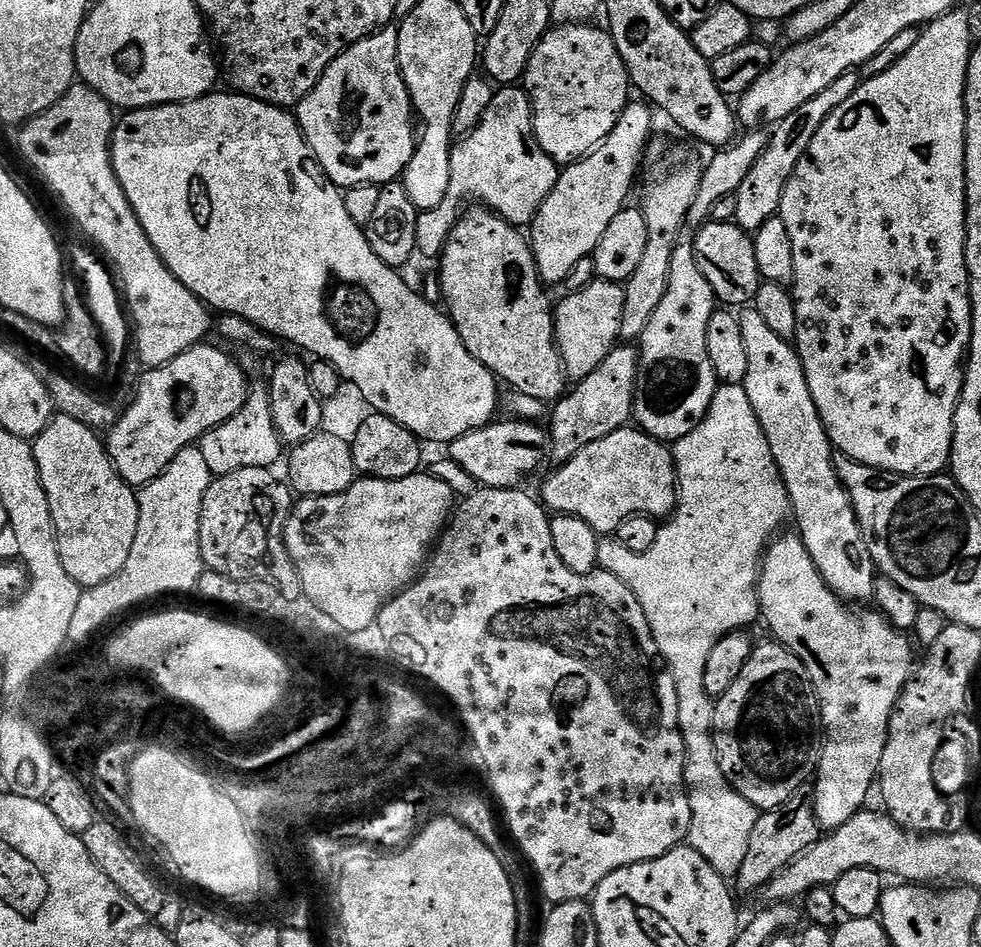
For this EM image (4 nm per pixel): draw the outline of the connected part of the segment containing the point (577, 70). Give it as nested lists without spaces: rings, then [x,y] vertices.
[[[581,22],[549,28],[524,71],[522,87],[532,104],[533,132],[542,150],[560,166],[597,148],[630,103],[626,66],[607,31],[592,26]]]

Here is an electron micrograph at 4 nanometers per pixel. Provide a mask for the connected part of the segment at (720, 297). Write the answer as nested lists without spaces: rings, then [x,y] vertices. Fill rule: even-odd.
[[[717,220],[701,224],[695,236],[698,270],[702,270],[706,282],[710,282],[710,290],[714,290],[717,301],[724,306],[751,305],[762,283],[752,236],[743,232],[734,222],[727,224]]]

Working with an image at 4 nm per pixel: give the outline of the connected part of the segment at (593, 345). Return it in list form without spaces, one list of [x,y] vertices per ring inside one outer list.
[[[597,278],[589,288],[583,288],[581,292],[568,292],[565,297],[554,308],[556,349],[564,363],[565,377],[569,381],[579,382],[594,374],[594,370],[602,366],[602,358],[617,347],[622,326],[624,289],[619,283]]]

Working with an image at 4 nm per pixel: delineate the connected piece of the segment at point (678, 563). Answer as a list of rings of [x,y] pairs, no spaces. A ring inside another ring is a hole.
[[[720,384],[714,394],[714,400],[710,402],[710,410],[706,414],[706,418],[702,422],[698,422],[698,426],[694,430],[690,430],[690,434],[686,434],[686,438],[675,441],[671,445],[671,450],[676,463],[676,508],[672,515],[659,525],[654,544],[644,553],[634,553],[628,550],[618,539],[604,538],[600,540],[598,546],[596,563],[603,571],[614,574],[619,580],[626,582],[626,586],[630,586],[634,598],[638,598],[638,606],[642,606],[642,614],[646,614],[646,622],[650,622],[650,634],[654,634],[654,642],[660,651],[663,667],[670,674],[670,678],[674,678],[674,691],[678,693],[678,726],[682,730],[682,738],[686,746],[684,784],[688,787],[688,797],[690,798],[690,830],[686,841],[687,847],[698,850],[698,854],[702,854],[702,858],[706,858],[706,862],[710,862],[710,866],[714,866],[714,870],[718,870],[718,874],[722,874],[726,878],[735,878],[738,870],[742,870],[742,862],[745,860],[746,850],[750,846],[750,833],[754,830],[758,809],[750,802],[746,802],[746,798],[742,798],[742,794],[738,794],[738,790],[734,790],[734,786],[730,786],[726,774],[722,774],[722,766],[718,766],[718,754],[712,737],[716,700],[710,694],[706,694],[706,662],[710,659],[710,653],[714,650],[714,646],[718,646],[718,642],[722,642],[722,638],[726,638],[726,634],[751,629],[751,624],[755,620],[759,621],[761,619],[758,585],[760,583],[762,557],[768,545],[781,531],[779,528],[787,520],[789,523],[792,516],[792,503],[788,497],[784,480],[780,477],[778,466],[774,462],[770,442],[766,442],[766,434],[754,414],[754,406],[750,406],[750,397],[746,395],[743,384]]]

